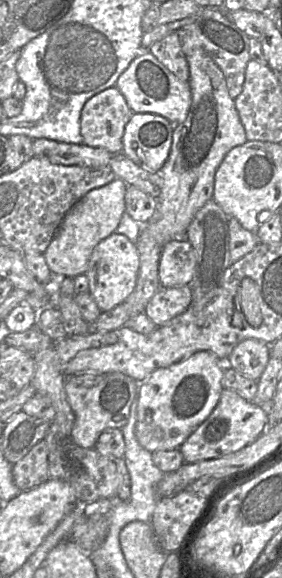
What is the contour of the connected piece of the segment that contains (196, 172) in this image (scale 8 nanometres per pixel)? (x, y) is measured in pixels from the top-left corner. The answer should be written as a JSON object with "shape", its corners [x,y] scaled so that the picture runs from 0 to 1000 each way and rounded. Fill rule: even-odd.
{"shape":[[[645,50],[624,55],[638,62],[645,88],[667,109],[681,175],[656,209],[617,216],[599,272],[571,294],[557,298],[578,311],[578,322],[567,339],[553,344],[557,358],[546,374],[518,389],[504,389],[518,391],[535,408],[574,429],[599,417],[656,412],[663,394],[695,367],[755,341],[762,299],[794,272],[823,256],[876,246],[869,223],[837,190],[830,171],[809,161],[784,119],[745,95],[706,80],[699,67],[649,59]]]}

